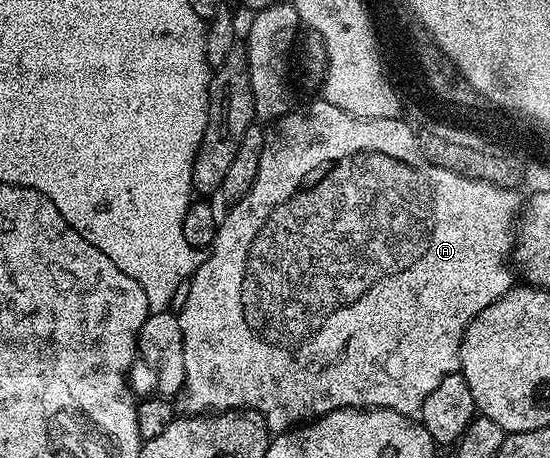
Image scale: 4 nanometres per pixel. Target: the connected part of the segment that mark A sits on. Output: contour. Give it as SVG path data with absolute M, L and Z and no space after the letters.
M322 97L316 99L316 103L307 103L304 107L296 106L288 115L282 115L270 124L271 131L269 127L265 135L261 166L257 169L257 181L253 181L253 189L249 189L249 193L245 193L245 197L240 203L234 204L228 210L231 212L227 216L222 216L219 228L215 231L215 239L211 242L209 254L186 284L185 294L182 296L182 299L184 298L183 308L178 308L177 311L181 325L181 337L185 345L185 381L182 391L177 396L177 407L180 412L186 413L188 416L243 411L244 409L256 411L267 422L268 432L271 433L290 431L308 421L317 420L323 415L340 411L346 407L396 411L402 415L414 416L416 413L422 412L425 397L429 397L429 393L433 393L433 389L437 389L437 385L441 385L441 381L445 381L445 377L459 371L459 350L469 321L473 321L473 317L477 317L477 313L481 313L481 309L489 309L489 305L493 305L493 301L497 301L513 286L513 280L511 280L513 250L508 244L511 241L511 218L516 206L514 195L496 191L492 183L461 177L449 169L441 169L437 165L433 165L424 157L423 150L419 147L419 140L409 135L407 129L396 123L394 119L358 119L337 109L337 105L328 103Z

